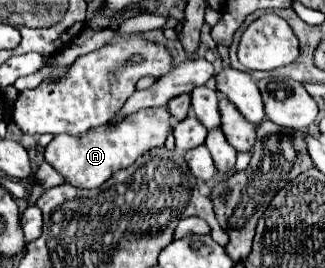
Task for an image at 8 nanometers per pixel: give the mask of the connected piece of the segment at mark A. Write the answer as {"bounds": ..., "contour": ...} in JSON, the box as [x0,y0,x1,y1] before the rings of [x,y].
{"bounds":[45,107,171,189],"contour":[[[167,107],[143,109],[127,117],[127,121],[119,123],[119,127],[111,127],[111,129],[107,129],[105,125],[95,127],[95,131],[87,131],[87,135],[83,137],[57,135],[45,149],[45,161],[59,175],[63,175],[65,183],[77,189],[97,189],[115,171],[129,167],[139,155],[143,155],[143,151],[163,145],[169,129],[171,129],[171,121],[169,121]]]}

